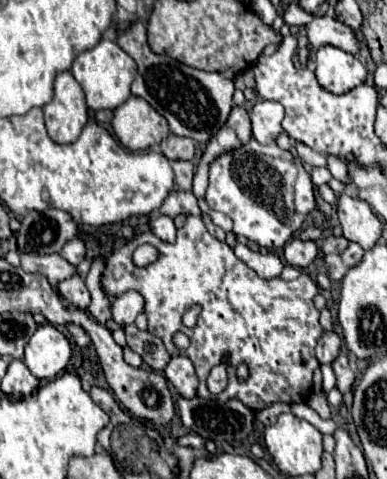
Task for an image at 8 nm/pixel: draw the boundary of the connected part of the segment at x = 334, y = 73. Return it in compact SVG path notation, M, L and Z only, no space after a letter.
M324 45L316 51L316 79L322 89L344 95L366 81L366 67L356 55Z

